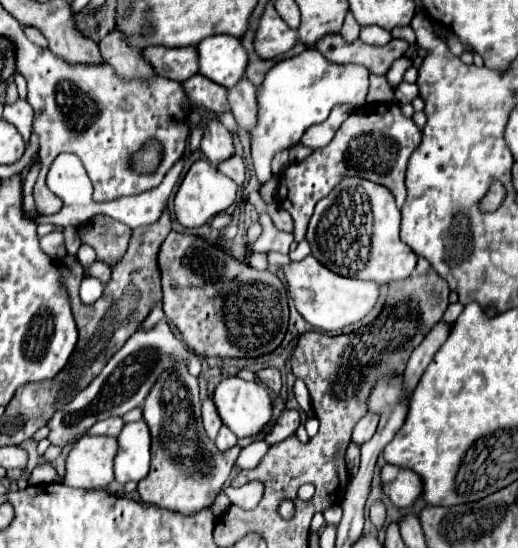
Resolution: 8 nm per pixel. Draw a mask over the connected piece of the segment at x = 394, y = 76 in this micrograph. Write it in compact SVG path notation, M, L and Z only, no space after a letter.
M400 57L396 63L392 63L390 73L386 75L386 77L388 77L388 81L390 81L390 83L396 87L396 85L402 81L404 73L406 73L410 67L412 67L412 61L410 61L408 57Z

